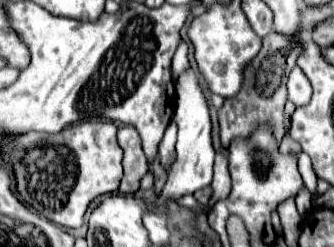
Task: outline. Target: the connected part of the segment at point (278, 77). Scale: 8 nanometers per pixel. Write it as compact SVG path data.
M269 33L267 37L263 37L261 51L243 69L241 91L235 97L225 99L225 105L219 109L223 149L229 147L231 139L251 135L253 129L263 121L271 121L275 125L275 135L281 141L281 137L283 137L283 107L287 101L285 85L287 85L287 77L289 77L291 69L295 67L297 55L299 55L299 47L297 45L293 47L291 39L285 39L283 35L277 35L277 33Z

